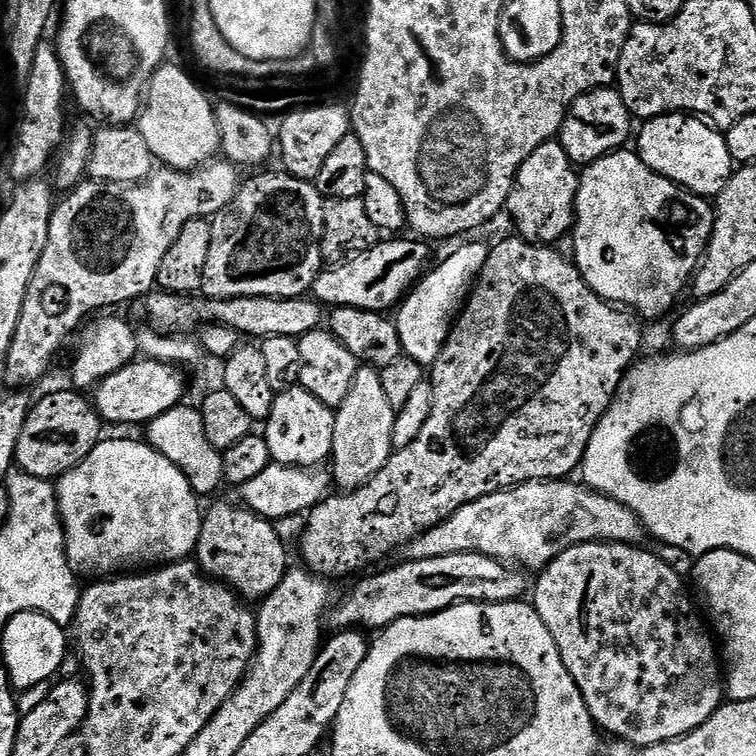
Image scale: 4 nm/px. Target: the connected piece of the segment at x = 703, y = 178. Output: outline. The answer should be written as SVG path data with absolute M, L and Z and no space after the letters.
M669 114L656 116L643 125L635 137L635 151L640 160L650 166L660 176L672 180L681 188L705 198L715 198L731 178L734 165L730 150L724 141L724 132L711 123L691 114Z

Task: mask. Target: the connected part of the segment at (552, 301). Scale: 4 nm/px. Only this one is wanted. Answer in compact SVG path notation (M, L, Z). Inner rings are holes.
M523 238L515 239L500 240L496 245L494 243L491 245L486 266L476 277L475 285L453 323L452 333L446 338L438 358L430 366L434 406L430 410L430 418L426 418L426 426L422 426L422 434L418 434L418 438L414 438L410 446L395 449L386 466L382 466L382 470L378 470L378 474L374 474L374 478L370 478L368 484L336 494L340 496L329 494L307 513L305 528L299 534L298 542L300 552L304 555L303 567L313 576L329 578L328 576L352 576L360 571L363 573L368 560L374 564L383 556L398 551L403 544L404 547L411 545L419 536L429 532L446 518L450 518L450 514L462 510L462 506L478 498L486 498L495 492L504 492L507 488L516 488L519 484L531 484L538 480L562 480L571 477L573 475L571 472L575 468L577 471L583 465L588 443L598 422L611 408L612 401L617 399L621 382L641 355L640 343L644 340L643 334L640 333L641 321L631 311L603 300L582 278L575 263L567 260L555 247L533 244Z

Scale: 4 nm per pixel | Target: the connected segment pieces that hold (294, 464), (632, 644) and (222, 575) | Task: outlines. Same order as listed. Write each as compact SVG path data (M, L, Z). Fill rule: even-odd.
M299 386L275 393L272 413L268 415L266 427L262 432L264 440L270 446L270 454L277 464L286 464L290 468L315 469L329 459L334 446L335 411L327 408L314 394Z
M607 542L579 544L573 548L567 548L561 556L550 561L548 567L539 573L537 580L540 581L536 584L536 600L534 599L536 613L542 618L546 630L550 630L558 646L558 654L562 654L562 662L570 678L574 678L592 719L596 722L597 729L605 733L608 731L609 737L624 740L627 744L634 744L641 750L658 742L685 736L687 732L692 732L698 726L702 726L706 718L716 713L726 696L726 684L722 679L722 660L718 655L718 644L713 633L709 629L709 633L704 629L705 621L702 616L702 621L700 621L700 616L696 613L696 608L692 605L692 600L688 597L688 592L684 589L679 574L666 561L659 560L654 553L643 552L642 549L643 547L640 546Z
M239 503L236 504L216 504L209 512L207 509L203 513L194 559L205 576L217 582L223 582L236 593L237 597L248 602L253 602L252 600L260 602L273 592L289 570L288 552L284 549L286 540L278 534L273 521L267 520L265 516L260 516Z

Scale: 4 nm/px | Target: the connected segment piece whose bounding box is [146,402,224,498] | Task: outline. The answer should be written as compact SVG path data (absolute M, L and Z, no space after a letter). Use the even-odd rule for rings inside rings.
M181 402L176 408L166 410L166 414L158 414L158 418L149 420L146 431L146 443L158 450L158 454L170 458L170 462L174 462L174 466L178 466L178 470L186 474L197 497L205 498L204 496L222 488L222 452L221 449L210 446L210 438L206 438L206 426L202 426L199 407L187 408L187 403Z

